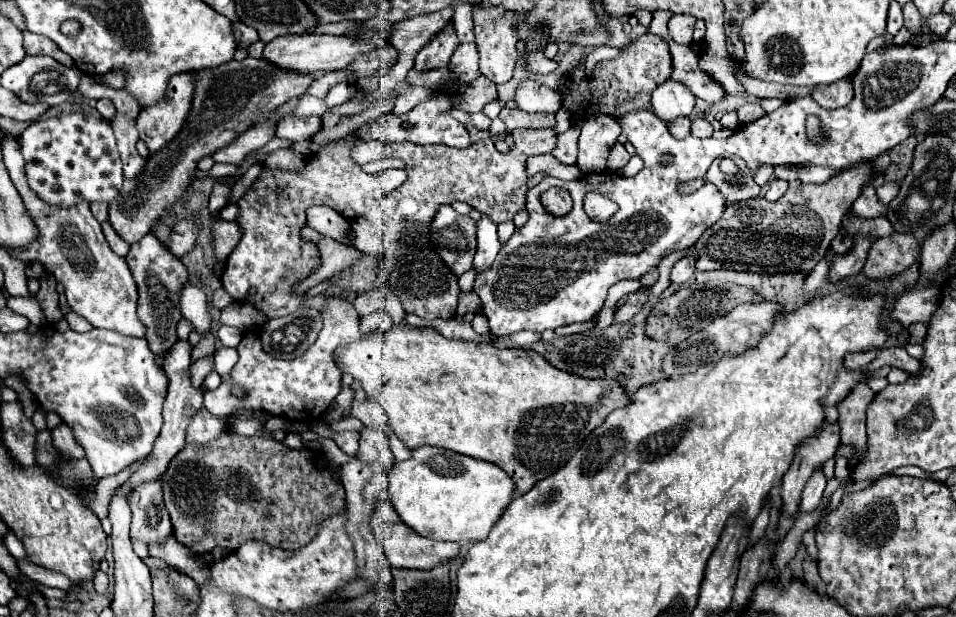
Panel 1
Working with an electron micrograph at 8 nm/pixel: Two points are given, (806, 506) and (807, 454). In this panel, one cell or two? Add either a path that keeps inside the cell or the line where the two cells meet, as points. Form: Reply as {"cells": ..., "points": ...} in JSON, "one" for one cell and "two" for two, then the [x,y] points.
{"cells":"two","points":[[799,511],[801,495],[803,489],[805,488],[806,482],[808,482],[808,480],[814,475],[814,472],[817,471],[817,469],[821,469]]}

